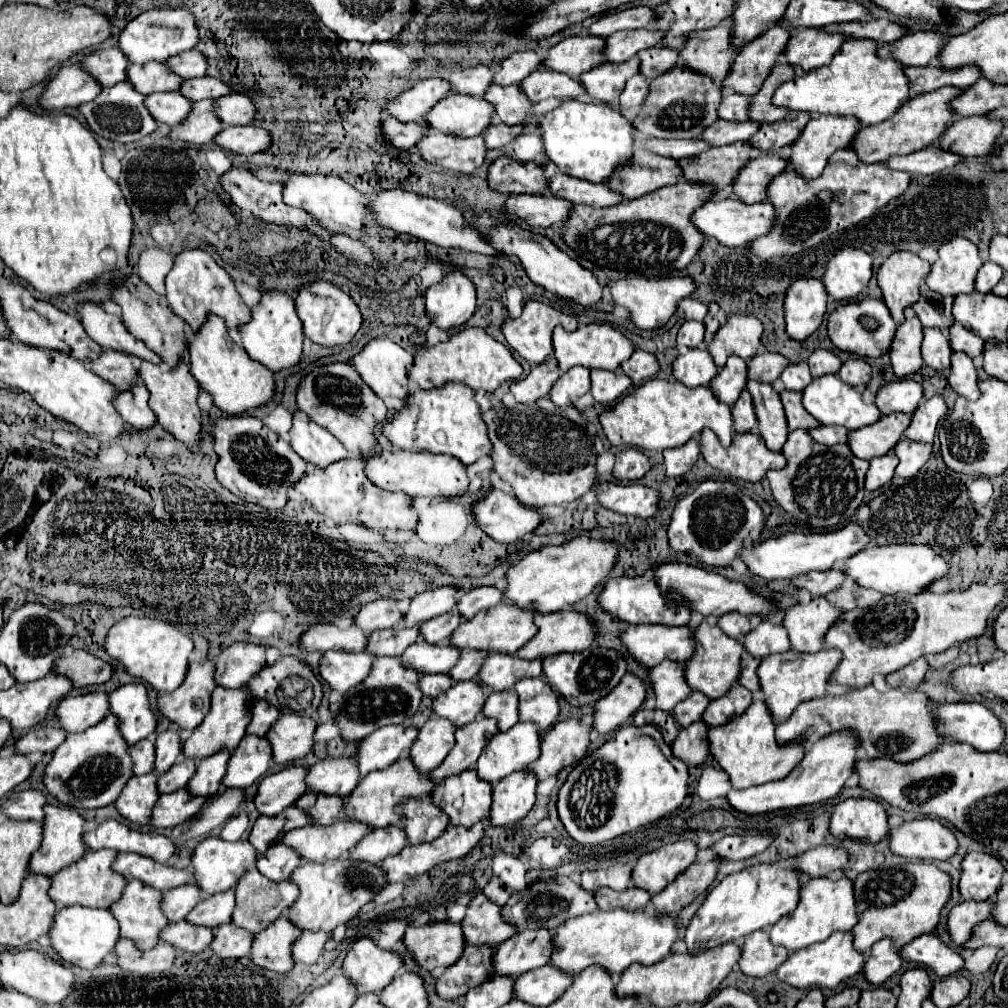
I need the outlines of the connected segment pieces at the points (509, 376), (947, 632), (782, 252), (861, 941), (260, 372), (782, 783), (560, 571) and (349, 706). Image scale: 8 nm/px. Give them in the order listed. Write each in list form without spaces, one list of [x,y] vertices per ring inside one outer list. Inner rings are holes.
[[[470,327],[456,335],[450,341],[438,343],[434,347],[420,347],[414,365],[410,367],[410,381],[414,381],[420,389],[444,387],[446,383],[464,383],[474,391],[496,391],[504,381],[516,381],[522,377],[522,365],[512,357],[508,347],[492,339],[484,329]]]
[[[990,583],[990,585],[972,585],[962,593],[948,591],[948,593],[942,593],[942,595],[936,595],[936,593],[890,595],[890,597],[882,597],[872,607],[864,607],[864,609],[858,607],[858,609],[842,613],[840,619],[824,635],[824,647],[834,647],[834,649],[842,651],[842,661],[834,669],[834,673],[830,675],[828,683],[860,689],[860,687],[870,685],[872,677],[878,675],[878,673],[882,673],[882,675],[894,673],[894,671],[906,667],[908,663],[912,663],[918,657],[926,657],[930,653],[936,655],[936,653],[942,653],[950,647],[962,643],[962,641],[976,639],[976,637],[984,635],[988,615],[1002,601],[1004,593],[1006,593],[1006,585]]]
[[[850,147],[838,149],[828,159],[822,175],[816,179],[808,181],[784,171],[776,175],[766,187],[766,201],[776,207],[776,227],[772,227],[774,231],[768,231],[768,235],[762,235],[760,239],[746,243],[744,247],[752,249],[752,253],[758,255],[758,259],[762,261],[774,261],[778,257],[788,259],[802,251],[814,249],[826,239],[826,235],[860,223],[876,209],[884,207],[890,199],[900,197],[910,185],[910,179],[912,177],[908,173],[890,171],[888,167],[884,167],[884,163],[860,163]],[[824,189],[834,193],[834,197],[828,201],[818,199],[818,193]]]
[[[908,861],[902,867],[860,873],[854,879],[854,895],[856,907],[860,907],[860,923],[852,929],[856,951],[866,955],[870,947],[884,937],[900,949],[918,935],[934,933],[940,909],[950,899],[950,875],[930,863]]]
[[[216,315],[208,317],[200,331],[194,333],[194,341],[188,345],[188,351],[190,351],[190,371],[194,379],[200,383],[204,391],[212,395],[214,405],[220,407],[230,417],[268,405],[274,399],[276,393],[274,373],[262,367],[260,363],[252,361],[242,347],[236,347],[220,317]]]
[[[838,731],[838,733],[826,735],[818,739],[812,747],[808,747],[802,761],[784,779],[748,787],[748,789],[730,789],[726,793],[726,799],[732,805],[732,809],[744,815],[762,815],[762,813],[770,813],[778,809],[794,809],[794,807],[832,799],[840,793],[846,779],[854,771],[856,747],[858,747],[858,739],[852,731]]]
[[[576,537],[558,547],[532,551],[506,571],[508,585],[504,589],[504,599],[520,609],[534,609],[538,613],[554,613],[570,607],[592,593],[598,583],[608,579],[608,573],[616,563],[616,553],[618,549],[612,541],[596,541],[588,537]]]
[[[378,657],[372,663],[368,679],[360,685],[348,689],[346,693],[330,699],[330,715],[340,727],[340,737],[350,741],[360,741],[372,731],[384,725],[402,725],[408,727],[412,715],[418,711],[422,693],[418,689],[420,675],[400,663],[398,657]]]

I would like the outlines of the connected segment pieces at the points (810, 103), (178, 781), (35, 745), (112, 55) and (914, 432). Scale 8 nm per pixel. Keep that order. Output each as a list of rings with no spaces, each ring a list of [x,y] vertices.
[[[846,39],[828,65],[816,71],[798,73],[790,81],[782,83],[772,97],[772,105],[804,113],[850,115],[862,125],[876,125],[892,117],[908,99],[908,79],[900,63],[876,57],[876,43],[872,41]]]
[[[184,757],[178,763],[174,763],[164,775],[158,777],[156,787],[160,787],[160,793],[172,793],[184,789],[188,779],[194,775],[194,771],[196,771],[196,761]]]
[[[36,727],[18,739],[14,743],[14,749],[18,755],[52,753],[64,739],[66,739],[66,733],[58,727]]]
[[[110,47],[110,49],[98,49],[98,51],[90,53],[88,57],[84,57],[80,61],[80,65],[92,77],[96,77],[96,83],[100,83],[102,87],[112,87],[126,79],[126,69],[128,69],[130,61],[126,59],[126,55],[120,49]]]
[[[932,397],[924,401],[912,415],[910,427],[904,431],[904,437],[912,441],[922,441],[922,443],[932,443],[936,435],[938,421],[948,413],[946,401],[942,397]]]

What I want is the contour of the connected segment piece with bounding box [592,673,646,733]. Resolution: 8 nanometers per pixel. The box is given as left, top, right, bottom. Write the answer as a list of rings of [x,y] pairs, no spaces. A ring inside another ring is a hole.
[[[624,675],[618,687],[594,705],[592,729],[598,733],[612,733],[622,727],[632,713],[636,713],[646,697],[644,683],[634,675]]]

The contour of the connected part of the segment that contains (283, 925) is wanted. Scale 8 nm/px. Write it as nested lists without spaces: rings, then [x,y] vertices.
[[[286,915],[278,917],[264,931],[256,933],[250,951],[252,963],[274,973],[288,973],[294,967],[290,949],[300,933],[302,931],[294,927]]]

